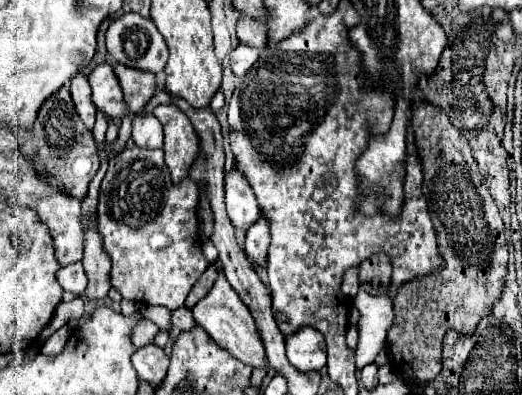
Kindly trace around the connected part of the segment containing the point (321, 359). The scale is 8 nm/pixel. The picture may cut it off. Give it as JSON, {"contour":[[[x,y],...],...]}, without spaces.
{"contour":[[[304,327],[286,339],[286,355],[298,371],[320,371],[326,365],[326,341],[316,329]]]}

